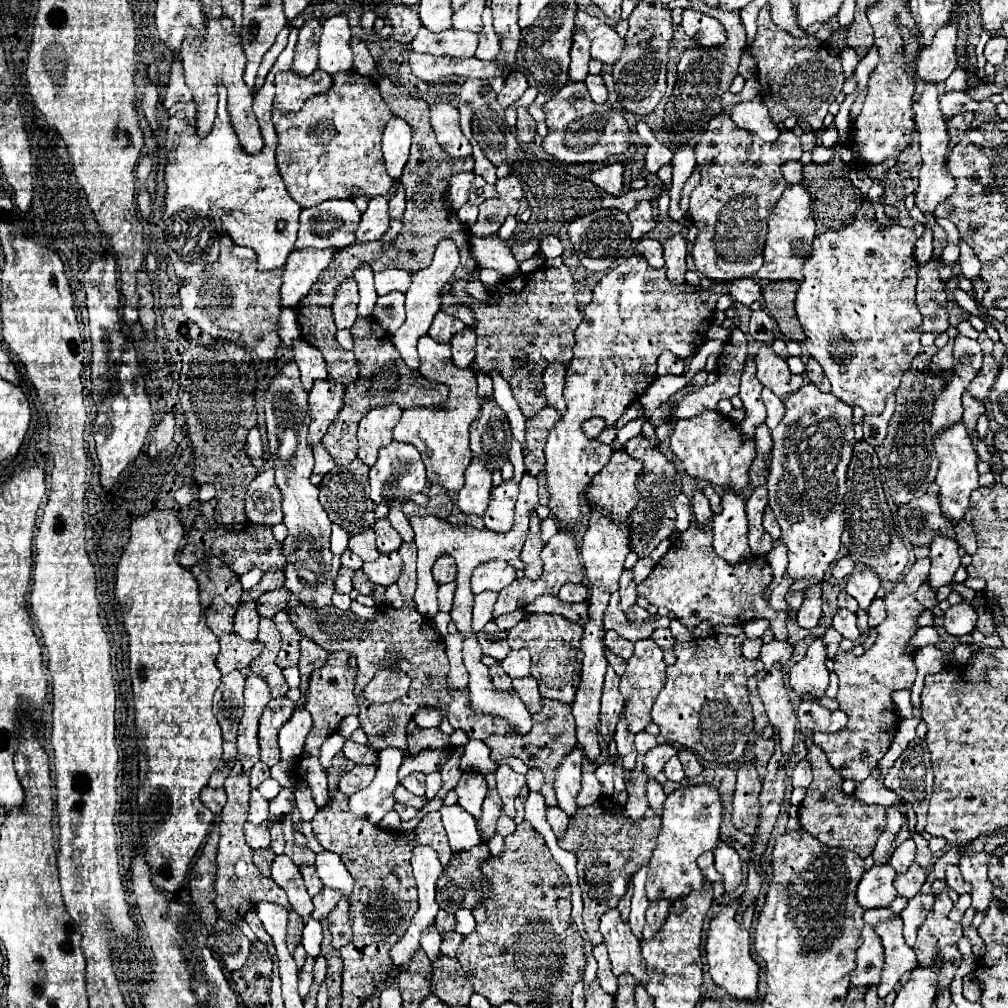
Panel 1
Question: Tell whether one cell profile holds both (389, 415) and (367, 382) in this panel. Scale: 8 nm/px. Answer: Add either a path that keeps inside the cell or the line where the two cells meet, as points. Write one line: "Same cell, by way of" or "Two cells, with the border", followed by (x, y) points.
Two cells, with the border (357, 457), (359, 448), (357, 443), (357, 427), (360, 420), (370, 410), (390, 404), (397, 404), (403, 411)

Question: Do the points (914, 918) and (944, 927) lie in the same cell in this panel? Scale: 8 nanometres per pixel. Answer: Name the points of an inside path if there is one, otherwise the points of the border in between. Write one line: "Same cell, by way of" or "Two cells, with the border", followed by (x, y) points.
Two cells, with the border (913, 948), (918, 937), (918, 930), (920, 929), (920, 926), (924, 924), (924, 920), (926, 919), (928, 912), (933, 908), (935, 897)

